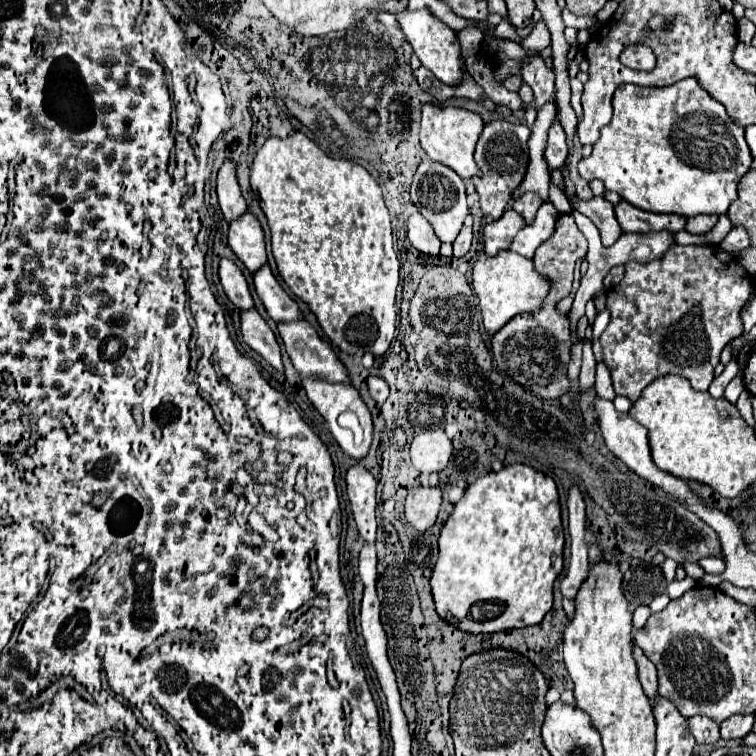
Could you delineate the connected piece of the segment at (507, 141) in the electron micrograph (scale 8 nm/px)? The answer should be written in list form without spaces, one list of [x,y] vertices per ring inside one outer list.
[[[502,119],[490,121],[484,127],[484,131],[480,133],[474,159],[476,159],[476,165],[482,175],[472,179],[472,183],[480,195],[482,211],[492,219],[502,217],[510,199],[514,197],[514,191],[520,187],[520,183],[524,179],[526,165],[528,165],[528,137],[530,137],[530,129],[526,125],[508,123]]]

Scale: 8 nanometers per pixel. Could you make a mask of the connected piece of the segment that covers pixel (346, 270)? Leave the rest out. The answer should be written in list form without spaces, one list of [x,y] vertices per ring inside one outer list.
[[[296,131],[292,137],[270,137],[264,143],[252,163],[250,187],[258,193],[260,207],[270,225],[278,273],[290,291],[308,303],[324,335],[344,353],[384,355],[396,331],[394,299],[400,263],[394,253],[390,213],[376,179],[358,163],[328,157],[314,141]]]

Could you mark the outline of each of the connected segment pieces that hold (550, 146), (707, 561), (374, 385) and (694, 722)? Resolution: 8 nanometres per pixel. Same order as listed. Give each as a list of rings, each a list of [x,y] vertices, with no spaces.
[[[552,123],[552,127],[548,129],[548,141],[546,141],[546,149],[544,149],[544,159],[548,163],[550,173],[564,165],[566,153],[568,153],[566,135],[558,123]]]
[[[705,557],[698,564],[709,574],[721,574],[725,569],[725,563],[722,558]]]
[[[368,377],[368,391],[370,391],[370,397],[378,405],[382,405],[388,397],[388,383],[382,377]]]
[[[694,715],[692,719],[688,719],[688,723],[690,723],[690,733],[694,735],[696,743],[716,743],[720,739],[720,727],[710,717]]]

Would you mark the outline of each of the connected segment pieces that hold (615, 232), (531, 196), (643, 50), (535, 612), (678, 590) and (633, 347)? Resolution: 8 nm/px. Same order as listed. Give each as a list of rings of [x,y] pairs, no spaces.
[[[594,197],[592,201],[578,199],[572,205],[576,211],[584,213],[598,227],[604,247],[610,247],[618,241],[618,237],[622,235],[622,229],[614,217],[614,205],[612,203],[608,203],[604,197]]]
[[[524,193],[522,197],[516,199],[516,203],[512,205],[512,209],[516,209],[518,213],[522,213],[522,217],[526,219],[526,223],[532,223],[534,215],[536,215],[536,211],[538,211],[538,207],[542,203],[544,201],[540,201],[540,197],[536,197],[536,193]]]
[[[628,45],[622,55],[620,61],[626,67],[638,67],[638,69],[652,69],[652,65],[656,63],[656,55],[652,53],[652,49],[648,49],[646,45]]]
[[[522,463],[502,467],[498,473],[490,471],[468,485],[440,531],[438,561],[430,577],[436,613],[456,629],[474,635],[538,625],[552,609],[552,585],[562,571],[562,551],[564,531],[554,479]]]
[[[686,577],[686,579],[682,579],[682,581],[672,581],[672,583],[668,583],[668,595],[670,595],[670,599],[678,599],[678,597],[682,597],[688,589],[692,589],[694,585],[696,585],[696,581],[690,579],[690,577]]]
[[[674,245],[670,247],[662,259],[656,259],[656,261],[650,261],[650,263],[638,263],[638,261],[630,261],[626,263],[626,273],[624,273],[624,279],[612,287],[608,291],[608,301],[606,301],[606,307],[610,309],[612,313],[612,319],[608,323],[608,327],[604,329],[604,333],[600,335],[600,343],[602,343],[602,349],[604,349],[604,363],[606,367],[610,369],[610,375],[612,375],[612,385],[614,385],[614,391],[616,395],[626,395],[630,401],[636,401],[642,393],[642,389],[652,383],[656,377],[662,377],[662,375],[682,375],[686,377],[692,387],[696,391],[706,391],[714,379],[714,367],[718,365],[720,361],[720,353],[722,349],[734,339],[734,337],[740,337],[744,327],[742,327],[742,321],[738,317],[738,311],[746,305],[746,301],[750,299],[750,293],[752,293],[752,277],[748,271],[744,271],[744,267],[736,261],[734,255],[730,253],[724,253],[718,245],[686,245],[686,247],[680,247],[680,245]]]

